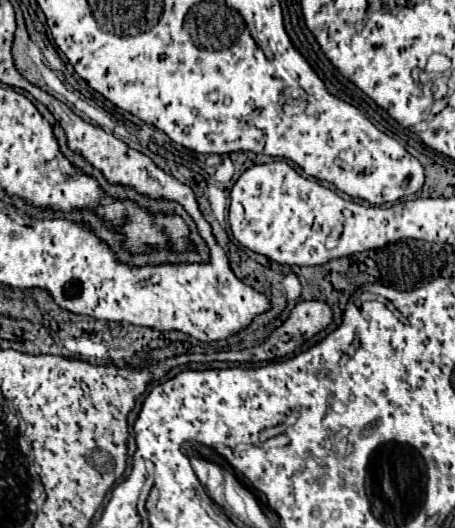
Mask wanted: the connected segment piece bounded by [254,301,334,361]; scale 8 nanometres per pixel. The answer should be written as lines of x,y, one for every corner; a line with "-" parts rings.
326,301
298,303
292,309
288,321
276,329
268,341
254,347
258,351
258,361
274,361
294,353
304,341
326,329
332,323
332,317
332,307

